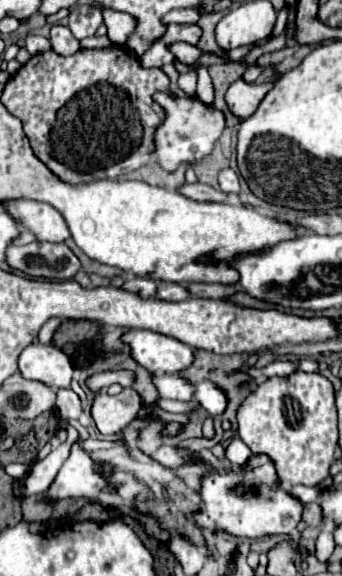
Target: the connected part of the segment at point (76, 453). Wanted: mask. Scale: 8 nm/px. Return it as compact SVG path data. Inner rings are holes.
M73 445L69 459L59 469L55 481L49 485L43 499L59 501L67 497L73 499L85 497L97 501L101 497L101 489L97 489L97 477L93 477L97 469L105 469L105 467L97 467L79 445Z

